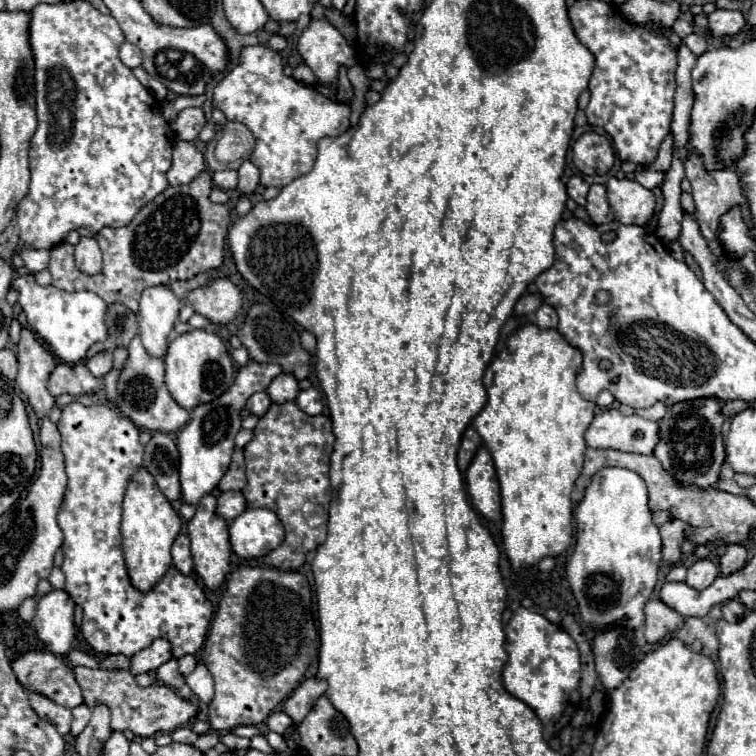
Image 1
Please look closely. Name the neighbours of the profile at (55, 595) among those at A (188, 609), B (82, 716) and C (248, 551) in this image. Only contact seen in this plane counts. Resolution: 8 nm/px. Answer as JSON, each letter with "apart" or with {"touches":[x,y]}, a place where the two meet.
{"A":{"touches":[69,595]},"B":"apart","C":"apart"}

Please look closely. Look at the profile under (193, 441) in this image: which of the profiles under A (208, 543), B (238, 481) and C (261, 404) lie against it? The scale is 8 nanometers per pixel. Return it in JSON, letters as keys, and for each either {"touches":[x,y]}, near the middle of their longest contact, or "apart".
{"A":{"touches":[201,498]},"B":{"touches":[226,469]},"C":{"touches":[252,395]}}

